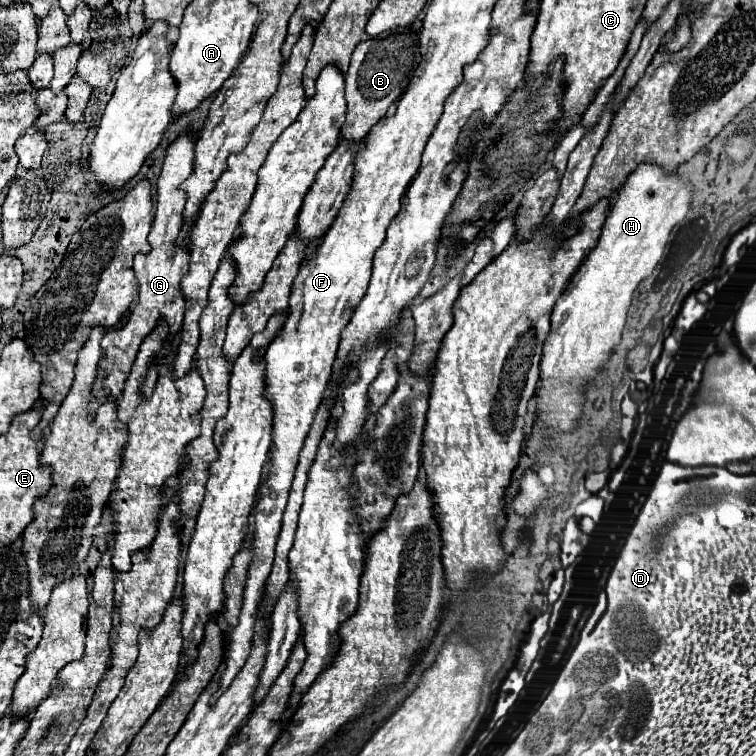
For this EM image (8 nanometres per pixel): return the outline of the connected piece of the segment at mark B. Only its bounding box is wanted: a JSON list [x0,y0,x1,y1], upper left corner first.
[342,28,420,140]

